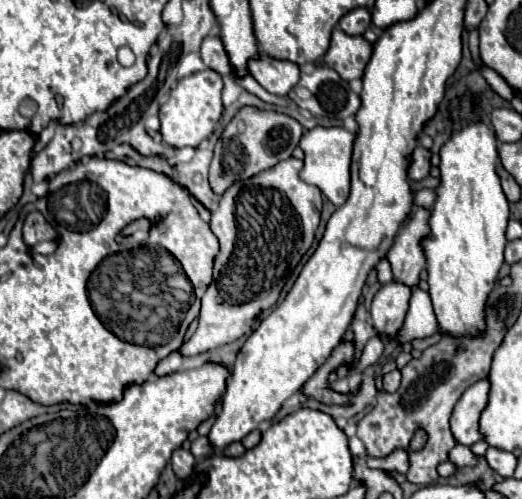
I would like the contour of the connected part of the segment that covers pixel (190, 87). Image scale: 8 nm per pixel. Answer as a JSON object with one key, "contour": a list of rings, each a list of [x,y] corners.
{"contour":[[[210,68],[202,70],[202,72],[196,72],[188,78],[182,78],[178,82],[178,86],[170,92],[170,98],[168,102],[160,108],[160,122],[162,122],[162,136],[164,136],[164,142],[168,142],[170,146],[174,148],[184,148],[184,146],[192,146],[196,148],[202,140],[206,140],[220,116],[222,116],[222,88],[224,88],[224,82],[222,82],[222,76]]]}

